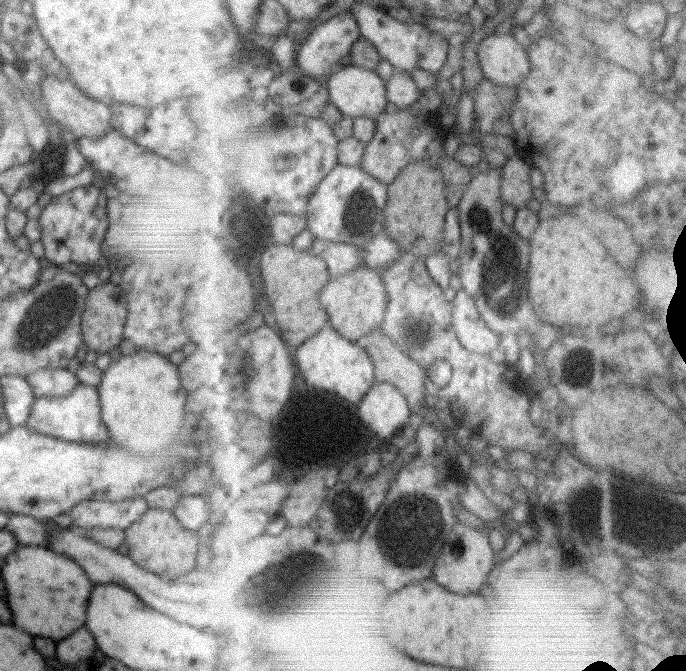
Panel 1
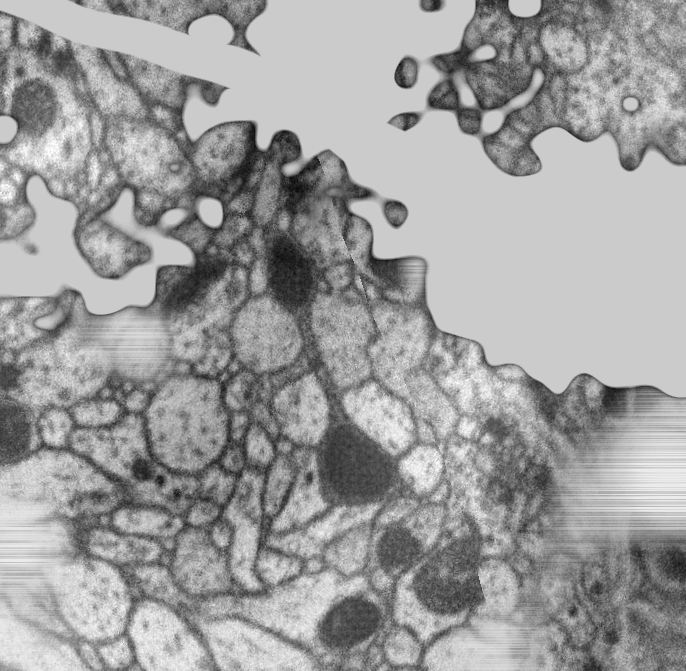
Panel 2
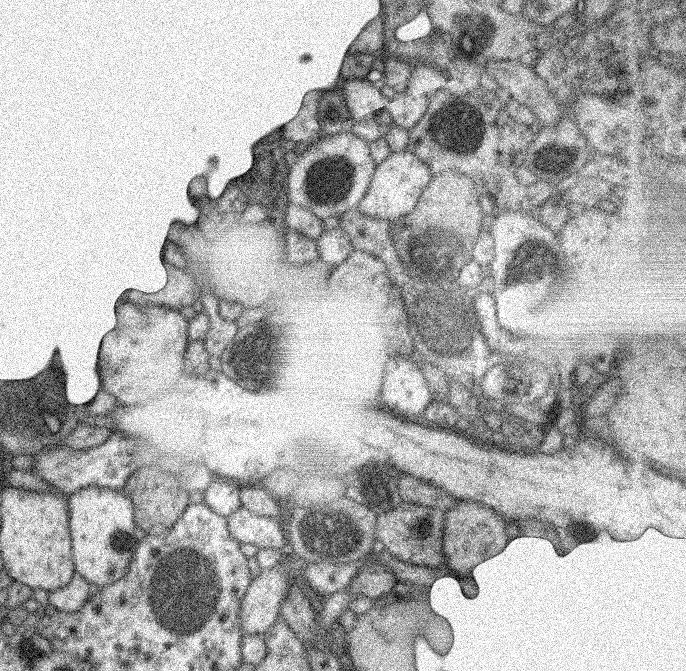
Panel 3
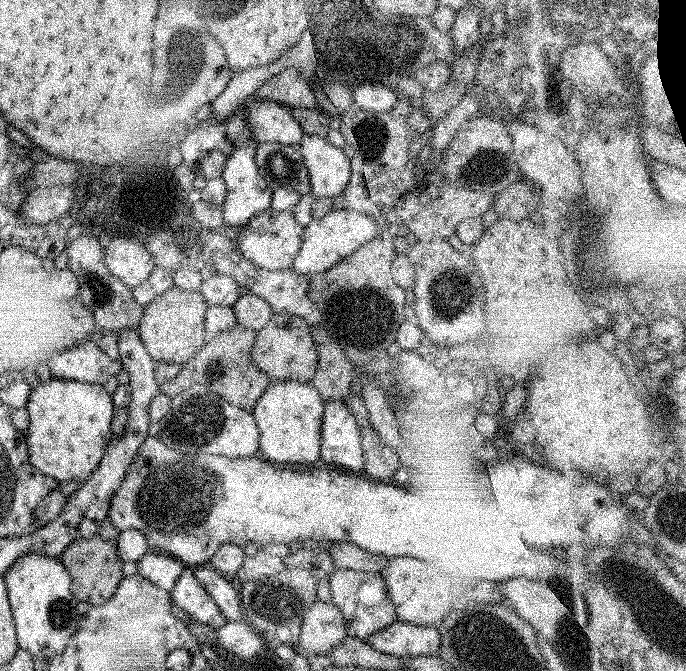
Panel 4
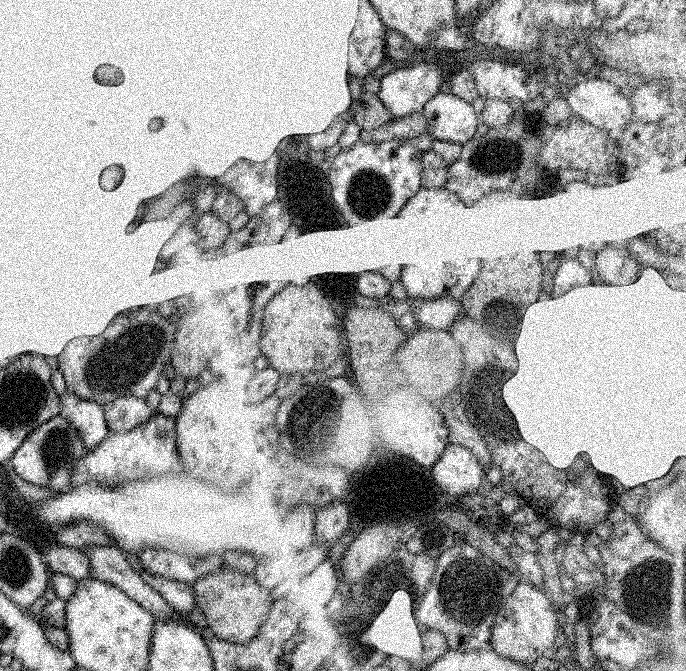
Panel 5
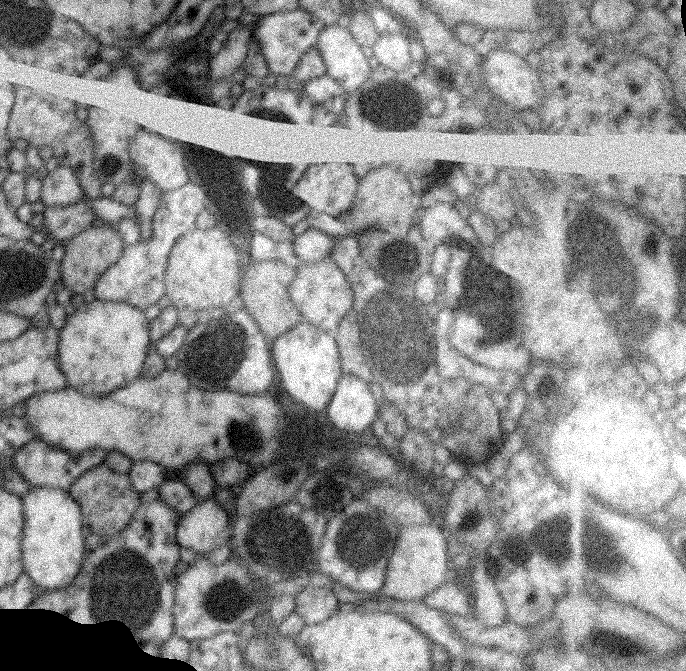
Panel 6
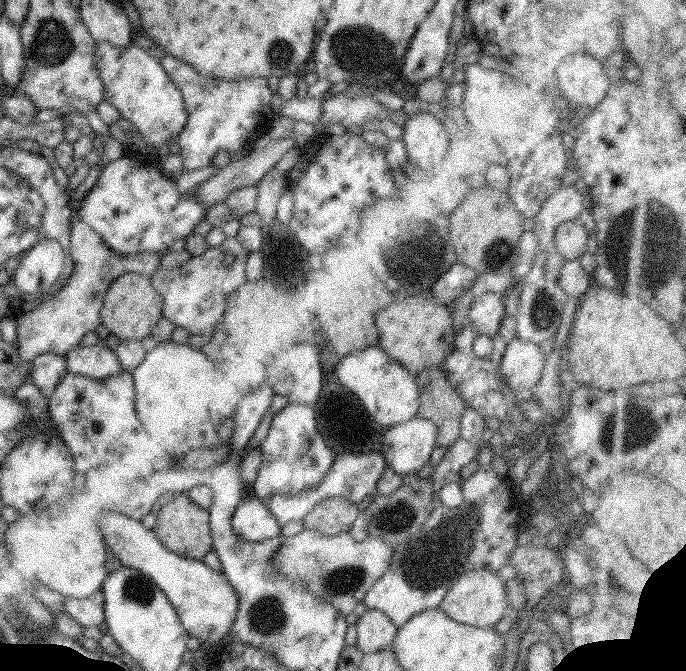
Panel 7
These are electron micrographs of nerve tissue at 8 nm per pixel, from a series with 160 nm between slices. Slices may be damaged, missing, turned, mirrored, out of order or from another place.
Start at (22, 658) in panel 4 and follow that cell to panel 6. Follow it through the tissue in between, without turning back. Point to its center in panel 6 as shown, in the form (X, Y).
(15, 600)

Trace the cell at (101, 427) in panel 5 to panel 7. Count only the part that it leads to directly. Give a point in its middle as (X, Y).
(48, 370)

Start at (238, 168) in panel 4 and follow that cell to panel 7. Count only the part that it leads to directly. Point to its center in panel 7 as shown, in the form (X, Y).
(428, 51)

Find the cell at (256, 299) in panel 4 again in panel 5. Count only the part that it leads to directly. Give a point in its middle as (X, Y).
(439, 314)

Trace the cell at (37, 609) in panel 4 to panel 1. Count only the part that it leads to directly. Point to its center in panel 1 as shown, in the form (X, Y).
(127, 630)

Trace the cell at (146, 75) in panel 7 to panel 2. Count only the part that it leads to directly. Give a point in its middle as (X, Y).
(145, 155)

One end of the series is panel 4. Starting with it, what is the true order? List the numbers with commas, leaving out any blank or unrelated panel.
4, 3, 6, 5, 1, 2, 7

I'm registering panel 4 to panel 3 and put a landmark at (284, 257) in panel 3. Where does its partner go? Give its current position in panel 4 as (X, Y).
(217, 327)

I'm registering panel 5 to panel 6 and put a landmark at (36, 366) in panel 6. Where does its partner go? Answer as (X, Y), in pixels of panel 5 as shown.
(141, 452)

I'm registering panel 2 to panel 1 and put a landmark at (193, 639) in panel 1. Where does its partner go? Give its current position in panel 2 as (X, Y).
(214, 654)

